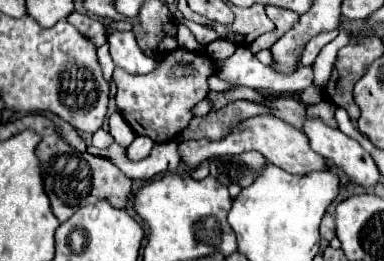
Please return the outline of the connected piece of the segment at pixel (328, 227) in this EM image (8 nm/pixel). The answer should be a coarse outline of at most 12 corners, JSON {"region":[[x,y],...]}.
{"region":[[331,214],[321,220],[321,236],[331,240],[335,236],[335,220]]}

